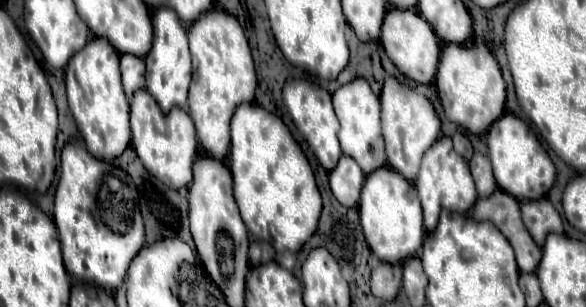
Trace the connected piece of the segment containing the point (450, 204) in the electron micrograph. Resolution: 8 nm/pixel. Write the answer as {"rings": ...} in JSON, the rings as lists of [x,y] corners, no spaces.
{"rings":[[[440,137],[426,153],[422,159],[422,167],[416,179],[416,191],[420,195],[422,201],[422,209],[424,209],[424,227],[426,231],[434,231],[438,225],[438,217],[442,209],[450,209],[450,211],[458,211],[458,213],[466,213],[472,209],[472,205],[478,199],[476,193],[476,185],[474,179],[470,175],[470,167],[466,163],[466,159],[454,151],[452,147],[452,139],[450,137]]]}

